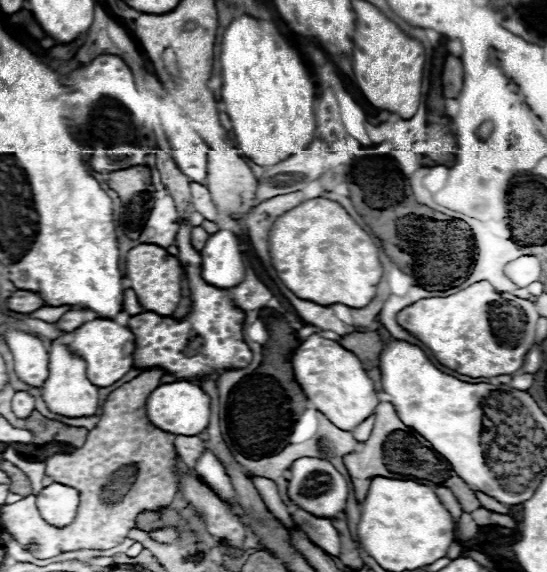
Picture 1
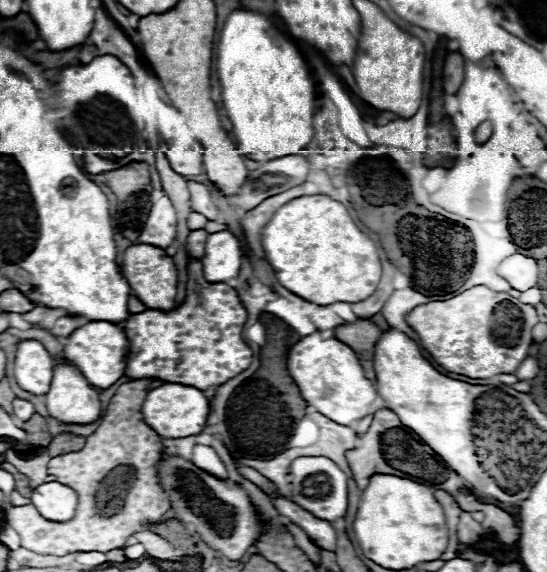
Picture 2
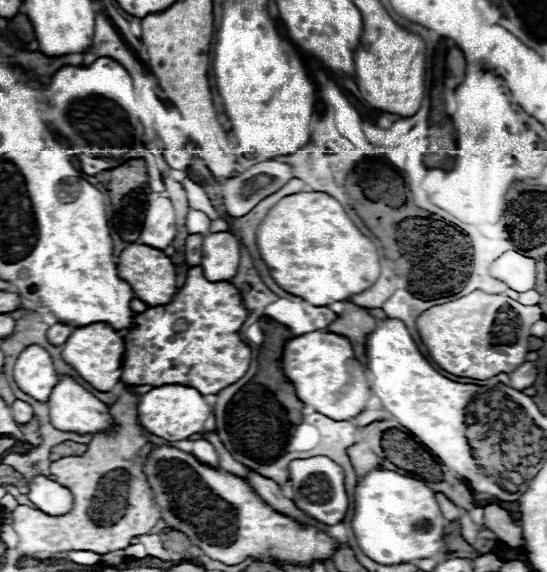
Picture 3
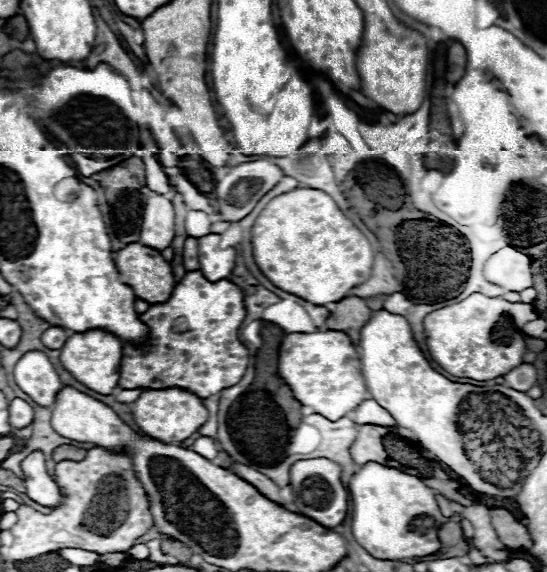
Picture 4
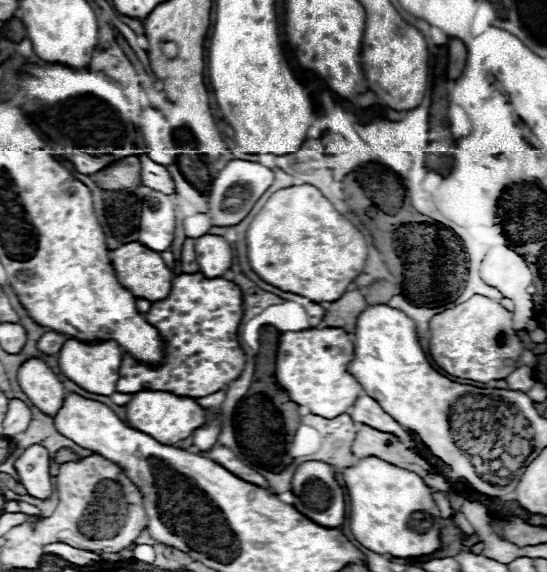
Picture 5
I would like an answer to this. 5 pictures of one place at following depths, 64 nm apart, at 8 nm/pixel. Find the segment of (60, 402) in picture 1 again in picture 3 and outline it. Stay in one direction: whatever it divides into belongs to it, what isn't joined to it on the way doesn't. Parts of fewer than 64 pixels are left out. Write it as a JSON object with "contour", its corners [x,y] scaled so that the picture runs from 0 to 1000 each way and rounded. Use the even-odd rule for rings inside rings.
{"contour":[[[110,657],[88,696],[91,734],[121,755],[183,755],[201,745],[197,710],[165,689],[132,657]]]}

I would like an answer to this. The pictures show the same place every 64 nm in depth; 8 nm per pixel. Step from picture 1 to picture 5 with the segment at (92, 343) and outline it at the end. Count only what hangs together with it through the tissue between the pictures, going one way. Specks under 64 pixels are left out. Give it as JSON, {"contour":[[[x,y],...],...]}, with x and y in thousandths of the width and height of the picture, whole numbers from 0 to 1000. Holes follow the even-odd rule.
{"contour":[[[139,591],[121,594],[121,601],[110,608],[106,619],[106,640],[121,654],[121,661],[128,661],[161,685],[186,692],[201,692],[212,685],[219,629],[223,629],[223,615],[219,608],[212,608],[212,601],[146,601],[146,594]]]}

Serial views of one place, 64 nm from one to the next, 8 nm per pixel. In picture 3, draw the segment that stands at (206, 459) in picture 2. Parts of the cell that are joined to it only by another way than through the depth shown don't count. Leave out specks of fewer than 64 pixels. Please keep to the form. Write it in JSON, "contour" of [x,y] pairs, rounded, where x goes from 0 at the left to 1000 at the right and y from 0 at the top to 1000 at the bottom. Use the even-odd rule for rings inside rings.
{"contour":[[[369,766],[358,769],[351,794],[358,797],[358,804],[366,804],[366,811],[380,811],[384,818],[395,818],[395,822],[402,818],[399,815],[399,794],[395,794],[395,787],[391,787],[391,780],[384,773],[377,773]]]}

